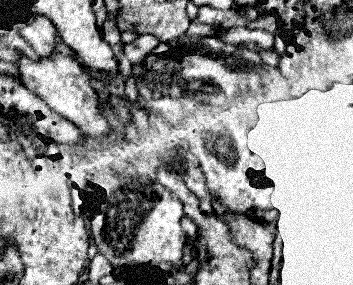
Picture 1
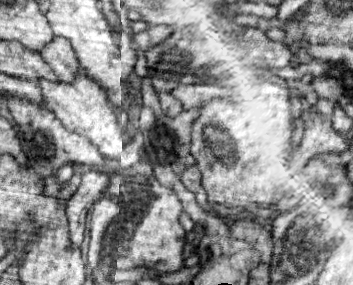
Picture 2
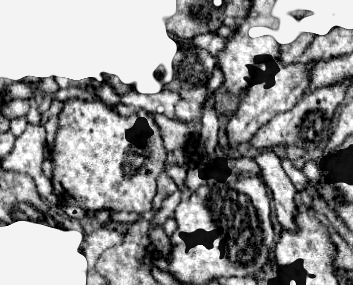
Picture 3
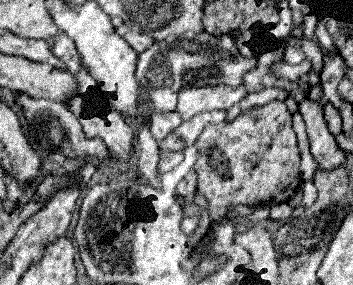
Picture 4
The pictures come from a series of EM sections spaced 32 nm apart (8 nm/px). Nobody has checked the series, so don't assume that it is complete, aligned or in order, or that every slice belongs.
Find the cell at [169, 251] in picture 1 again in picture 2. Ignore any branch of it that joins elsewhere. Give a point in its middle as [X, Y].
[133, 223]

